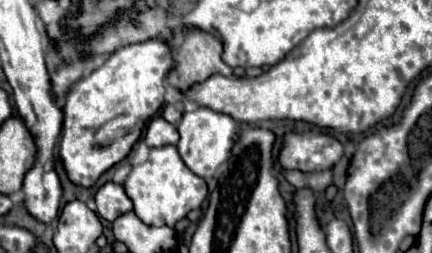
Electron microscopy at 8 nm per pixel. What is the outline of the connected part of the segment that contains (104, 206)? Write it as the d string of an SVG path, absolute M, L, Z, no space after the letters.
M105 183L103 187L99 187L99 191L95 193L95 203L97 213L107 221L115 221L119 215L133 211L131 199L123 191L123 187L115 183Z

